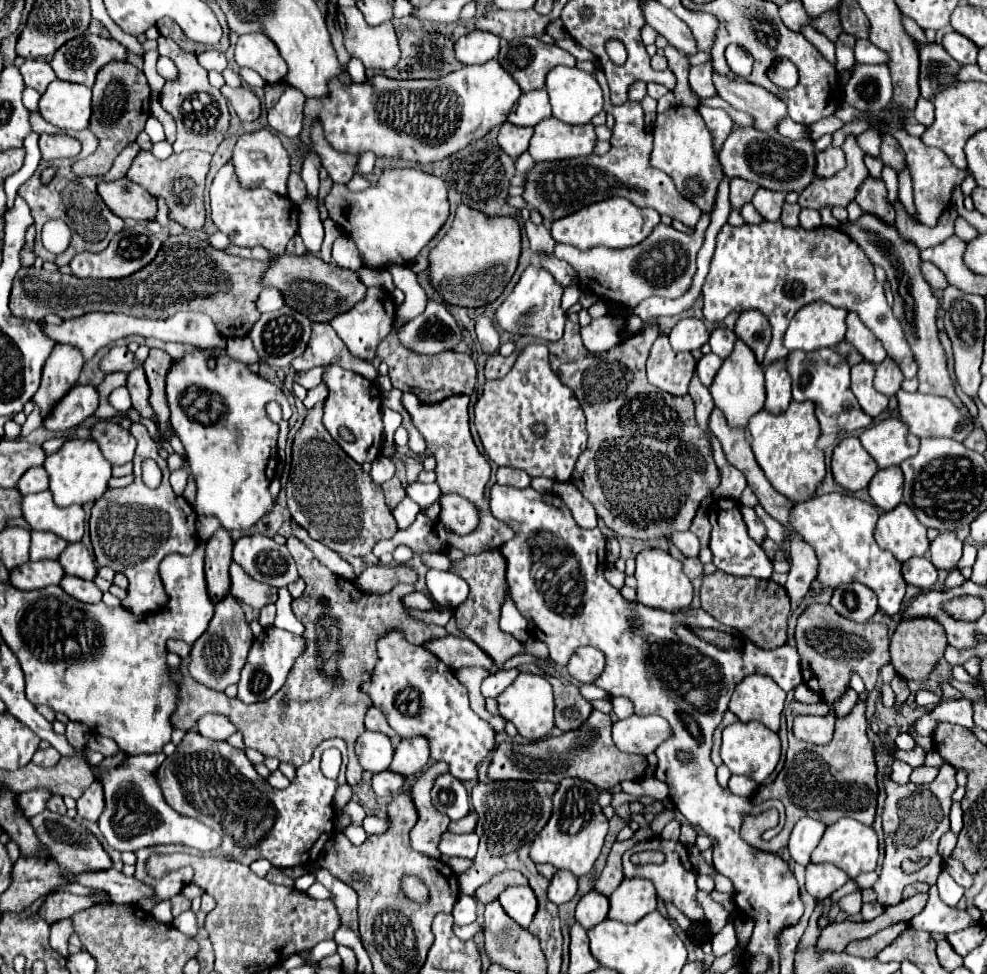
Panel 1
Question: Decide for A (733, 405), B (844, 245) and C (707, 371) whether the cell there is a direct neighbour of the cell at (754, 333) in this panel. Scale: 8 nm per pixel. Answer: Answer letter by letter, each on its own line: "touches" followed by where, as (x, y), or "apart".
A: touches (750, 350)
B: touches (769, 325)
C: apart

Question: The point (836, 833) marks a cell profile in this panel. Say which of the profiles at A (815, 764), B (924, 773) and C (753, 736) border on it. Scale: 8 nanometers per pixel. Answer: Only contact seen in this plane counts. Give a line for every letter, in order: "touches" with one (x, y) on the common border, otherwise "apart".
A: touches (850, 817)
B: apart
C: apart

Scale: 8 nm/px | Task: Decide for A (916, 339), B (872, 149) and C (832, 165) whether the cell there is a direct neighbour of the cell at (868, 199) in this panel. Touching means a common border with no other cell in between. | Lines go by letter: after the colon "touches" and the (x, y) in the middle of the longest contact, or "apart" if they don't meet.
A: touches (878, 218)
B: apart
C: apart

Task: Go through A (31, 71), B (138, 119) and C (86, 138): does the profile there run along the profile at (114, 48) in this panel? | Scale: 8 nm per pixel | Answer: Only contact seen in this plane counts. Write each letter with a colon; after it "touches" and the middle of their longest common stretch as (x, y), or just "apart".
A: touches (53, 70)
B: touches (103, 66)
C: apart

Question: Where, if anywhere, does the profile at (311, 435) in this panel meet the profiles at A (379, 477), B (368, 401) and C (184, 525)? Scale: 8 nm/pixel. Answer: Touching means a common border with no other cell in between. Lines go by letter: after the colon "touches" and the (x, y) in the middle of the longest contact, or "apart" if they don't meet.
A: touches (373, 480)
B: touches (336, 439)
C: apart

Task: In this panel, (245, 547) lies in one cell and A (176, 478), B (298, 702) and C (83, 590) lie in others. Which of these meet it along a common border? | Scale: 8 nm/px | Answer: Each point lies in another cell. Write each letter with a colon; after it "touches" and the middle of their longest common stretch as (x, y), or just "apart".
A: apart
B: touches (293, 559)
C: apart

